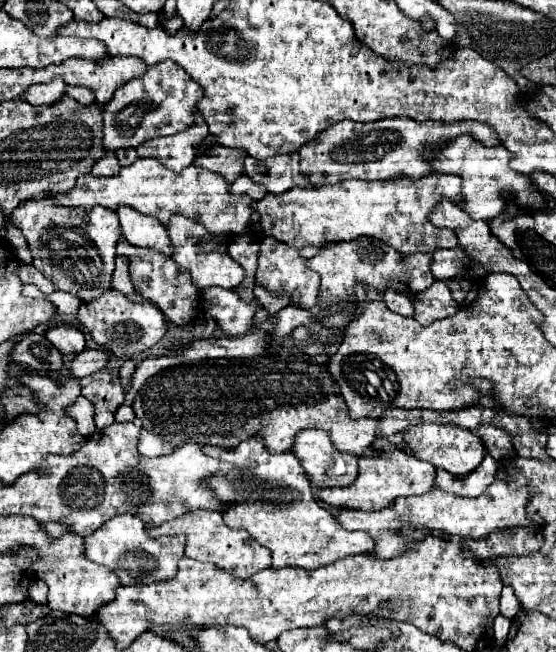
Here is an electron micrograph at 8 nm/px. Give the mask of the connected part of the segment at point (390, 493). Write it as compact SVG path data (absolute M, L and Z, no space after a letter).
M388 446L386 458L358 458L358 478L352 486L346 488L324 488L316 492L316 500L322 500L330 506L340 508L356 508L356 510L382 510L398 496L412 496L412 494L426 494L434 486L436 468L430 462L418 460L408 456L404 450Z

